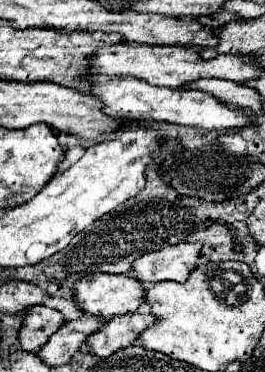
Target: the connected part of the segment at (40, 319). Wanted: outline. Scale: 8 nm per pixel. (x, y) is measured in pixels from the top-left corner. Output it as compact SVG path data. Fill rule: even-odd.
M36 305L24 313L24 323L20 329L20 345L28 353L38 353L40 347L64 325L64 315L56 309Z

